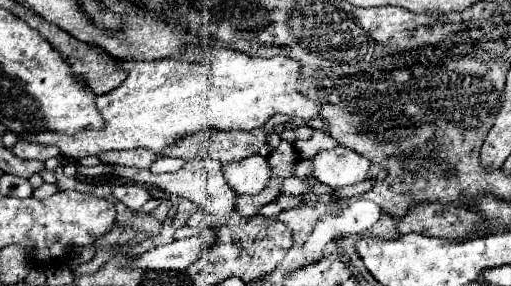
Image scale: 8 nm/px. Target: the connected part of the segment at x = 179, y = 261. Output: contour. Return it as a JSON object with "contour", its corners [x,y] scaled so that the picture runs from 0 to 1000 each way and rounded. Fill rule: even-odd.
{"contour":[[[401,804],[397,818],[374,832],[303,860],[299,874],[268,895],[260,930],[280,944],[362,944],[378,916],[386,916],[382,902],[393,902],[393,874],[405,874],[405,860],[417,846],[425,846],[425,811]]]}

